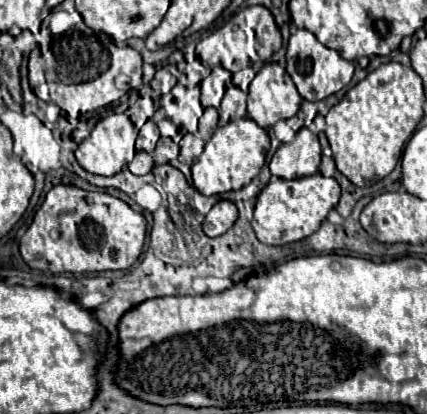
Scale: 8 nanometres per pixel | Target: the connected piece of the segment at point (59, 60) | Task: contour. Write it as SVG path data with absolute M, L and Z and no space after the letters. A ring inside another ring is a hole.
M76 27L68 29L62 35L50 35L50 41L46 45L48 47L40 47L42 53L34 50L29 56L29 84L39 99L58 105L62 111L68 113L68 117L106 107L142 83L140 53L132 47L116 47L108 37L104 41L90 29L80 31ZM40 57L44 59L44 71Z

